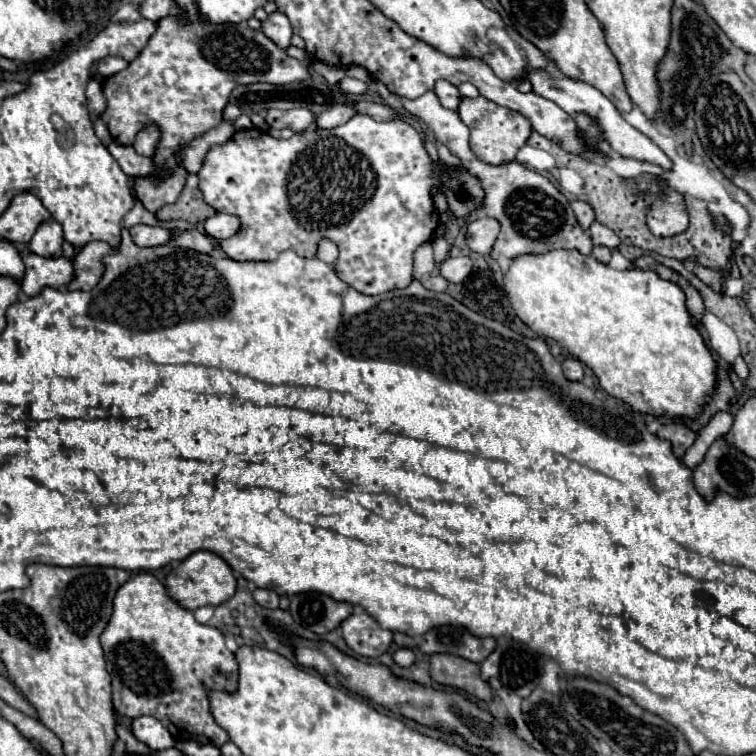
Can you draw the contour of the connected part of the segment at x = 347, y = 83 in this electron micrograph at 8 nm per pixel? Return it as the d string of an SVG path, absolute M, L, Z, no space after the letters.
M345 77L345 79L339 83L339 89L341 89L343 93L349 93L349 95L353 95L353 93L361 95L361 93L367 93L367 91L369 91L367 83L355 81L355 79L351 79L351 77Z

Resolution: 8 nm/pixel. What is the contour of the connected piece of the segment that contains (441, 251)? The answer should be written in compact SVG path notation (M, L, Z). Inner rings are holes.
M439 235L439 237L435 239L433 251L435 251L437 263L441 263L441 261L447 257L447 253L449 253L449 241L447 241L447 235Z

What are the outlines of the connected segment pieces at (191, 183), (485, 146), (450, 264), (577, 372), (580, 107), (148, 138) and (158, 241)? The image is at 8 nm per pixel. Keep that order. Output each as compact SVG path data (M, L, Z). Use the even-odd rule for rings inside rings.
M189 175L179 201L175 201L173 205L161 207L157 211L157 217L163 219L163 221L183 219L183 221L189 221L189 223L201 223L201 221L209 219L215 213L217 211L211 205L205 203L203 193L199 191L199 177L197 175Z
M481 95L475 99L461 99L461 105L457 111L461 121L471 131L471 151L489 165L505 165L515 161L517 151L527 143L529 135L533 133L533 127L525 115L511 111L507 107L499 107L497 103Z
M465 255L459 257L447 257L441 265L439 265L439 273L441 277L445 277L451 283L461 283L469 277L471 273L471 259Z
M567 357L563 361L563 371L565 371L567 379L571 379L571 381L581 381L583 379L583 365L575 357Z
M529 69L527 71L527 79L533 85L533 91L553 103L557 103L565 113L573 115L573 113L587 113L593 119L599 119L599 125L605 129L605 139L609 141L609 145L623 157L633 157L633 159L641 159L641 161L649 161L655 163L663 169L671 169L671 161L669 157L643 133L639 133L635 127L631 127L623 115L617 111L617 107L595 87L591 87L589 83L581 81L581 79L573 79L573 77L557 77L553 71L549 69Z
M151 125L151 127L145 127L145 129L141 129L137 133L133 147L135 147L135 151L139 155L151 157L153 151L155 151L155 147L157 147L157 143L159 143L159 131L157 131L157 127Z
M135 225L131 227L131 237L139 247L155 247L169 243L173 233L165 227L151 227L151 225Z

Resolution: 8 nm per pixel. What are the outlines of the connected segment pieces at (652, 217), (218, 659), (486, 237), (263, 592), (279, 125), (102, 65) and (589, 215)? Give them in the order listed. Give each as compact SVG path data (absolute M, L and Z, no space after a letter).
M665 187L665 199L657 199L653 203L647 215L647 225L657 237L669 237L685 231L689 225L689 217L683 207L683 197L671 187Z
M137 573L119 587L113 599L113 613L107 627L101 633L101 645L105 651L107 671L113 683L113 707L119 715L141 717L151 715L159 719L175 737L175 741L199 741L215 747L229 741L229 735L211 719L207 691L235 691L237 663L233 653L225 647L225 637L219 629L201 625L193 613L179 607L169 595L161 581L151 573Z
M491 217L475 219L473 223L469 223L467 233L465 233L467 247L475 253L487 255L495 243L497 233L499 233L499 223L495 223L495 219L491 219Z
M255 589L253 591L253 597L259 605L263 607L271 607L271 609L277 609L277 595L269 589Z
M271 109L265 115L265 123L273 129L291 129L299 133L311 127L315 123L315 117L311 115L311 111L303 111L303 109L289 109L289 111Z
M105 57L99 61L99 73L103 77L111 77L111 75L123 71L125 67L127 67L127 61L121 57Z
M573 201L573 203L571 203L571 209L575 211L575 217L577 217L581 229L587 231L589 225L595 221L595 213L591 211L591 207L589 207L585 201Z

